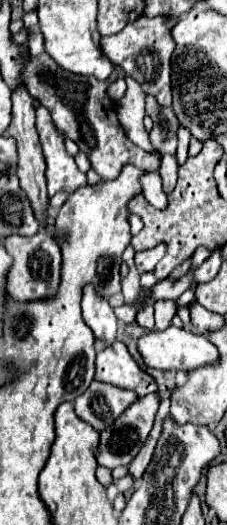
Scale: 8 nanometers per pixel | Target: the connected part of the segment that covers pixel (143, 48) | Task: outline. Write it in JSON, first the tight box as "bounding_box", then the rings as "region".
{"bounding_box":[100,17,176,105],"region":[[[140,17],[134,23],[126,25],[120,33],[100,39],[100,47],[104,55],[114,65],[120,65],[126,75],[134,77],[144,91],[148,91],[158,99],[160,105],[170,105],[170,55],[174,51],[170,29],[174,23],[176,19]]]}

